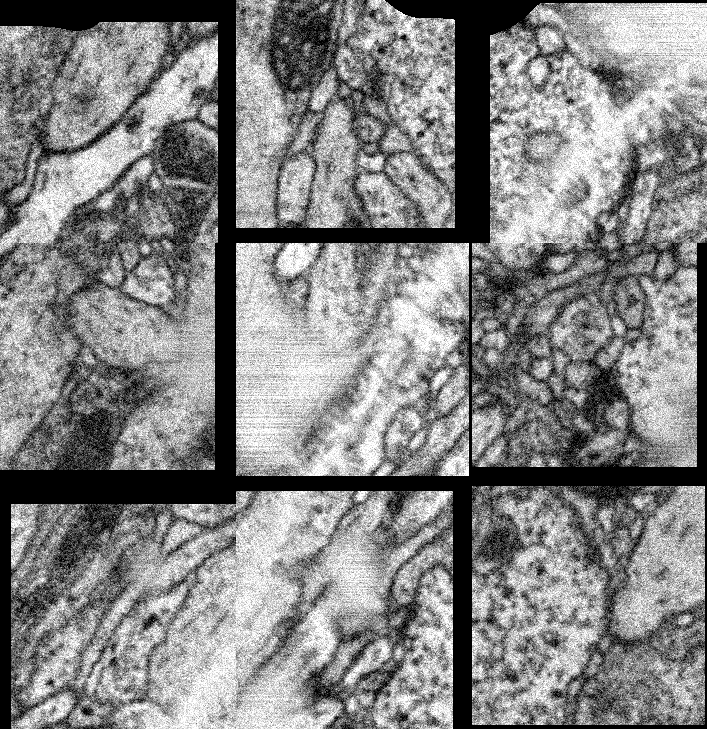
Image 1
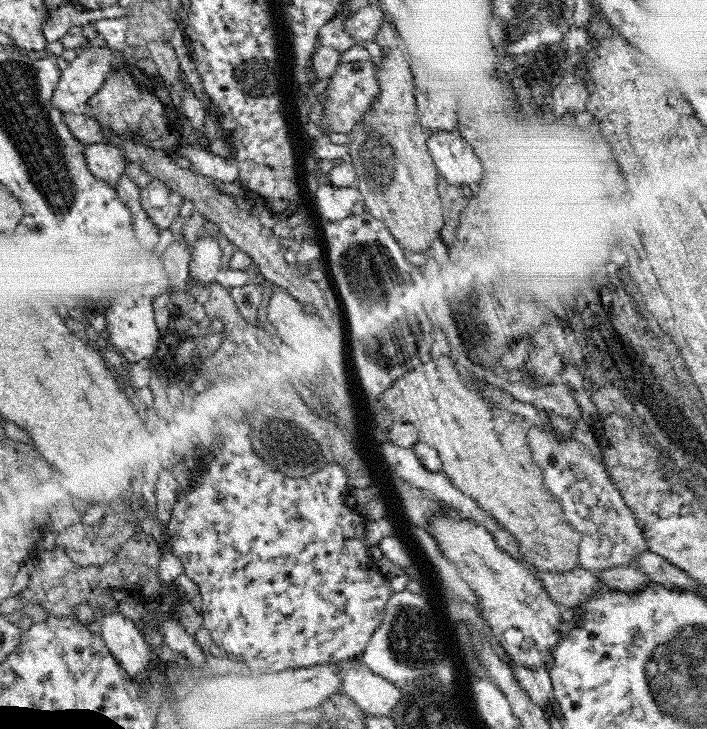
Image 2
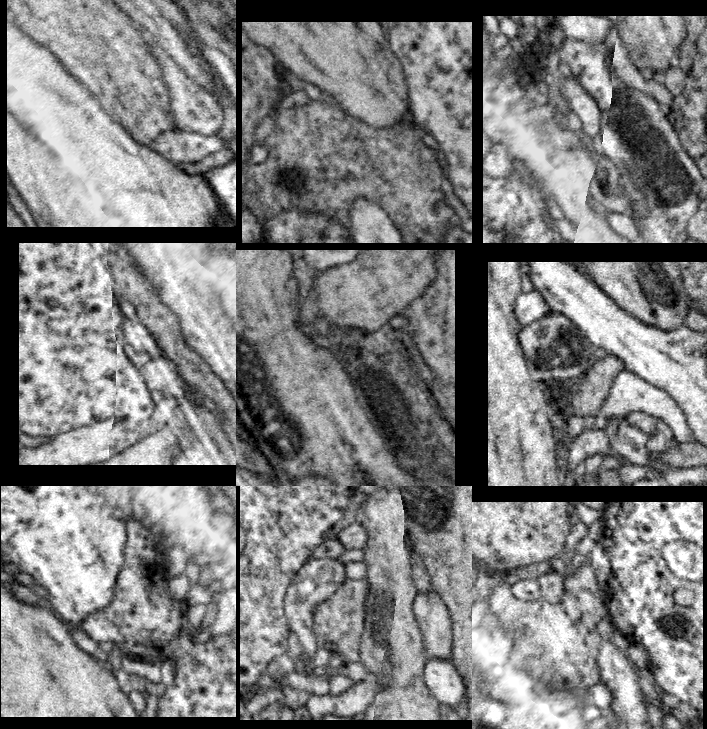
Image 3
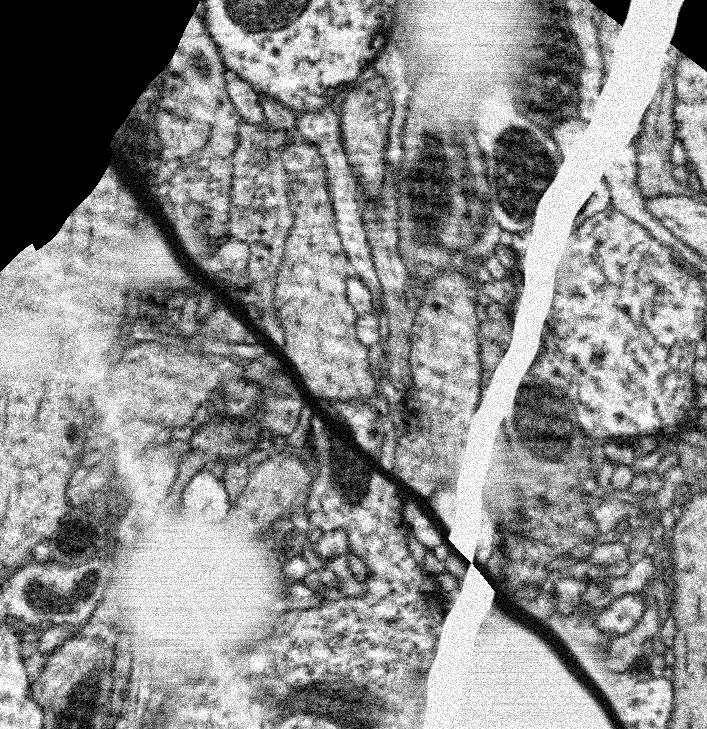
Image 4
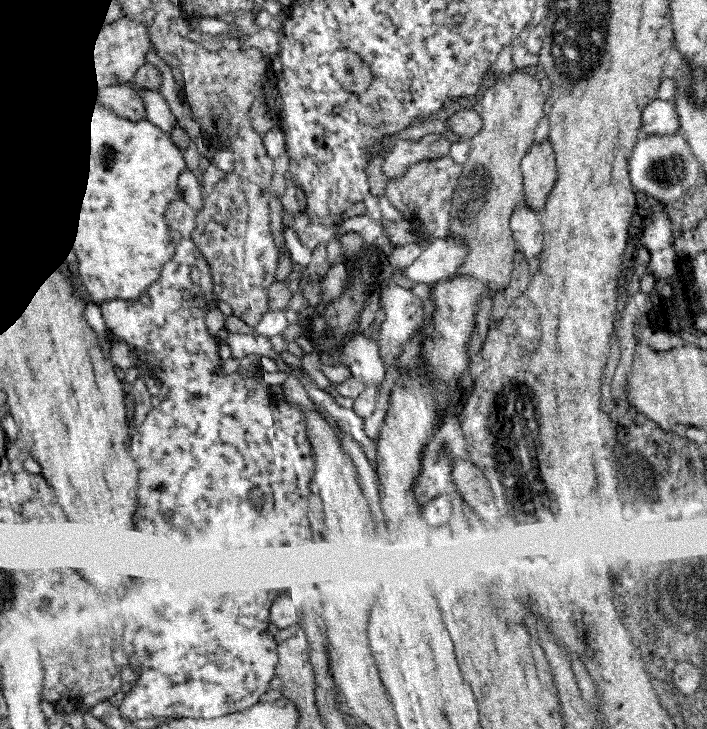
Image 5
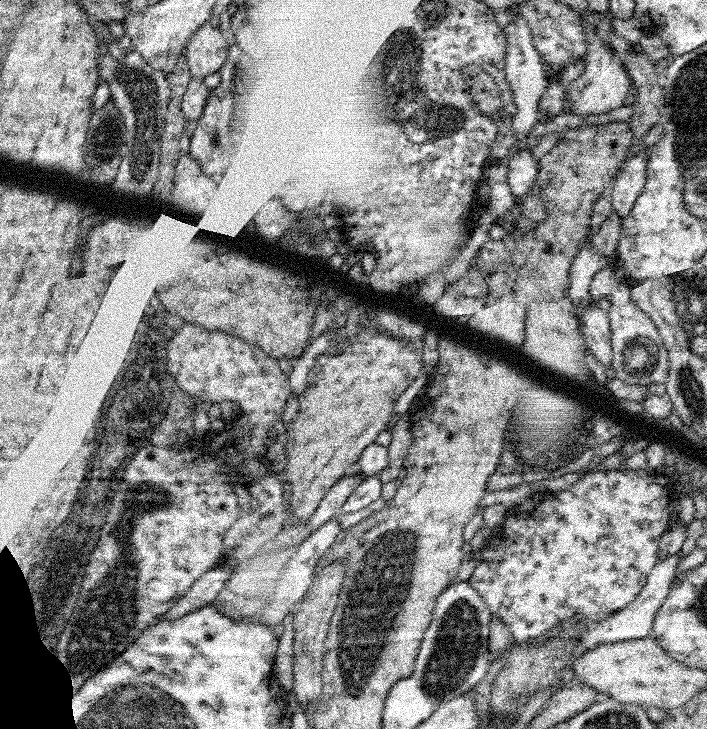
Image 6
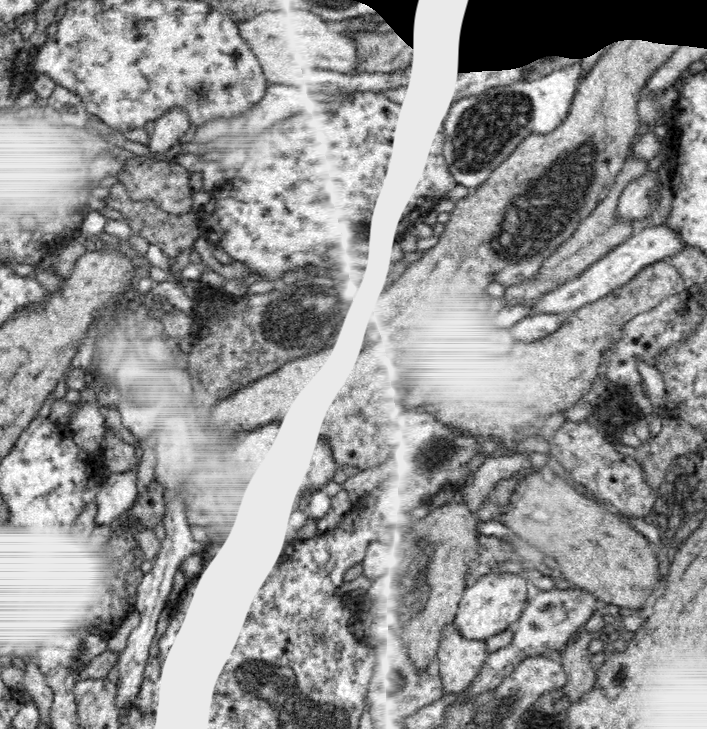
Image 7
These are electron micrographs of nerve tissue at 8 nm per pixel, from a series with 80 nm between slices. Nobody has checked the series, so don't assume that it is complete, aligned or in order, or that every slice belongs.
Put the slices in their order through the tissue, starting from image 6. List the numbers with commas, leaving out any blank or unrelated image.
6, 7, 4, 2, 1, 3, 5

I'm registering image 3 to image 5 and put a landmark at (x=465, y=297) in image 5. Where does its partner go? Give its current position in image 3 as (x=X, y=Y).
(x=646, y=50)

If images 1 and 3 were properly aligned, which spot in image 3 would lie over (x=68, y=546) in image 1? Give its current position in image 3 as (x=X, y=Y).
(x=447, y=475)

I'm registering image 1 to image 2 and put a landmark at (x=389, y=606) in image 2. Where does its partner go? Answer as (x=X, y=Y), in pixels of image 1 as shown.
(x=372, y=712)

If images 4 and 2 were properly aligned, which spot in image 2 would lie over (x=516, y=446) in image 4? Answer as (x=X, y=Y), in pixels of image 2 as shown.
(x=296, y=409)

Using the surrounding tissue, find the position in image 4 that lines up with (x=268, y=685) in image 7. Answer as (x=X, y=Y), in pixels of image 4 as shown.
(x=331, y=703)

